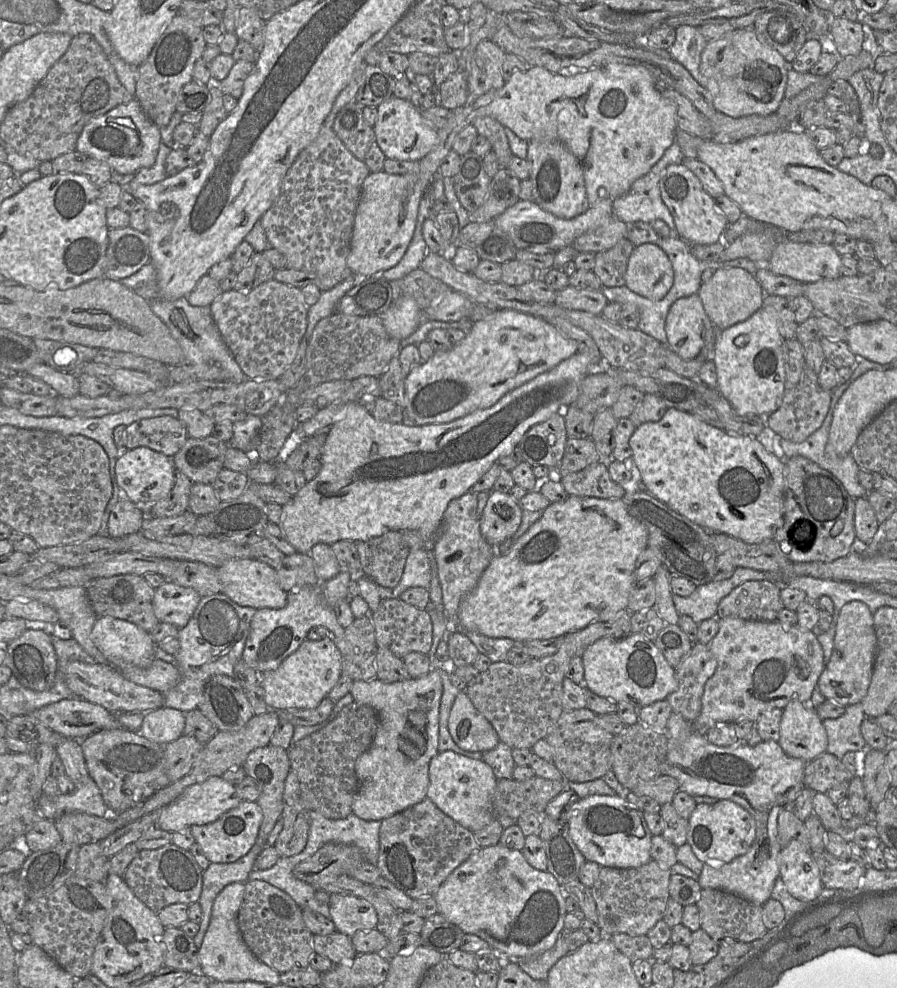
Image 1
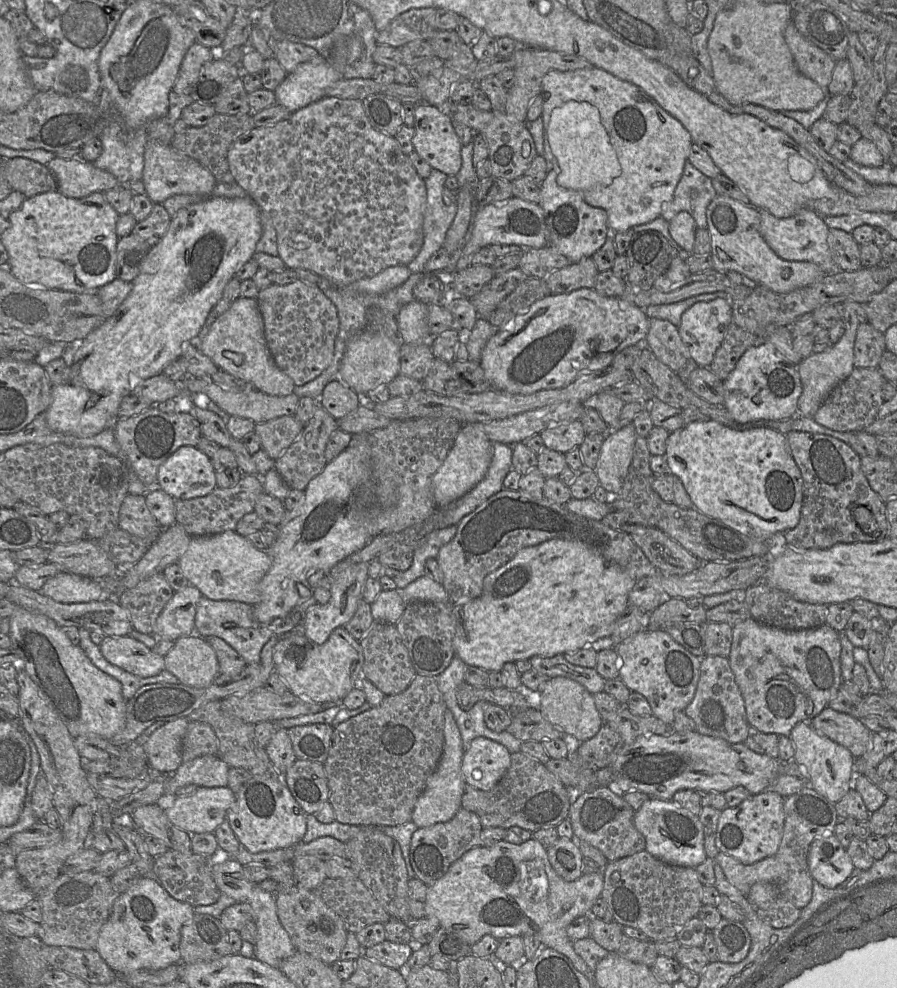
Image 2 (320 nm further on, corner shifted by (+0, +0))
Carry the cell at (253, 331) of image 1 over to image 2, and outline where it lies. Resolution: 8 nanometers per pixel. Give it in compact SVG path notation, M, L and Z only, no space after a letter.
M300 280L287 285L272 283L259 290L256 300L264 322L266 343L275 364L294 381L296 386L302 386L318 377L330 365L334 355L339 330L335 305L317 285L305 284Z

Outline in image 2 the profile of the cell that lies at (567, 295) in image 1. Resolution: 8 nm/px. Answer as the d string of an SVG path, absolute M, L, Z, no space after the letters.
M649 318L645 347L649 348L663 364L675 373L691 359L679 335L678 327L668 320Z

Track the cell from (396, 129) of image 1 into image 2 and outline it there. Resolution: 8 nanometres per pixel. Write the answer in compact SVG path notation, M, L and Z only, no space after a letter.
M427 103L415 104L414 151L432 168L455 175L462 166L460 142L452 118L445 108Z

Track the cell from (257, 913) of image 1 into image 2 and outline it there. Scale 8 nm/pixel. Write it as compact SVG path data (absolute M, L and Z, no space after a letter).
M315 891L276 892L276 907L278 918L297 951L307 953L326 964L340 960L348 931L342 919Z

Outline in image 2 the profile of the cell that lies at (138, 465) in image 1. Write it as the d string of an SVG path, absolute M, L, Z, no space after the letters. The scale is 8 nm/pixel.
M179 447L159 466L157 487L175 500L208 495L217 487L212 459L197 447Z

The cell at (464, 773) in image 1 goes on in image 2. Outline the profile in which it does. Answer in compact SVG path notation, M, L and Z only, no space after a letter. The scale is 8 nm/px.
M476 737L464 752L461 771L467 785L489 791L510 765L511 754L505 746L486 737Z

